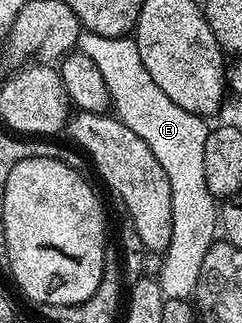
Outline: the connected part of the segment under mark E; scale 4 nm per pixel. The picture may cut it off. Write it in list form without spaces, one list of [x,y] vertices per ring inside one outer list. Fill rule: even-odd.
[[[84,30],[80,33],[78,51],[89,58],[94,58],[98,70],[102,70],[102,78],[106,78],[108,83],[112,99],[111,111],[117,120],[130,126],[130,130],[134,130],[134,134],[138,134],[138,138],[142,138],[142,142],[150,146],[150,150],[154,150],[154,158],[158,158],[166,179],[170,182],[170,207],[174,227],[170,234],[170,246],[162,254],[161,260],[164,261],[161,262],[160,273],[158,273],[162,294],[165,300],[188,300],[195,297],[198,274],[202,274],[202,258],[206,258],[206,250],[218,236],[218,200],[210,194],[206,186],[206,162],[202,162],[206,151],[206,138],[210,131],[209,125],[204,125],[207,124],[205,117],[195,116],[182,110],[182,106],[170,102],[170,98],[162,94],[161,88],[154,83],[154,78],[150,78],[150,70],[142,66],[142,54],[138,54],[135,39],[128,36],[103,36]]]

